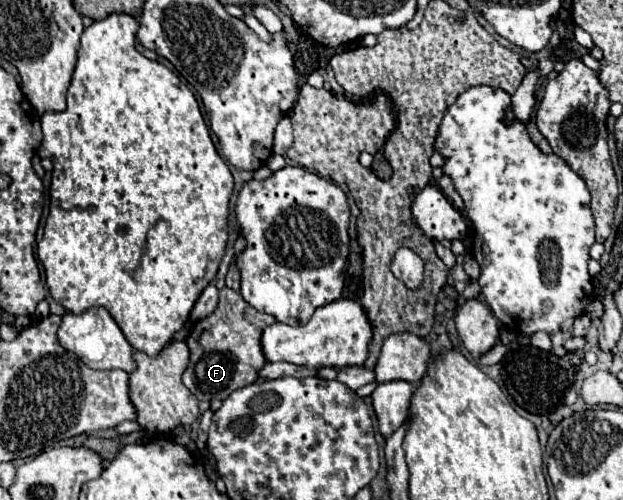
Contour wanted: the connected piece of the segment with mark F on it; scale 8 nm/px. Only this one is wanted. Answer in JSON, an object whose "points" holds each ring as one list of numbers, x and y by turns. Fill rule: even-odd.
{"points":[[223,288,219,292,219,306,215,308,215,312,199,320,187,338,191,356,183,372,183,384,201,402,225,400,231,392,253,384,257,380,255,374,267,364,261,350,261,334,263,328,273,322,273,316,263,314,243,302,239,292]]}

